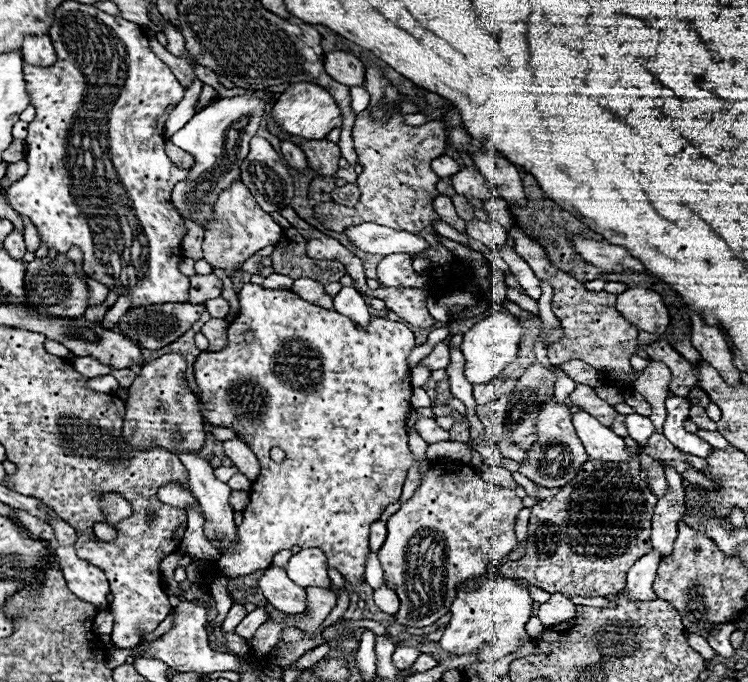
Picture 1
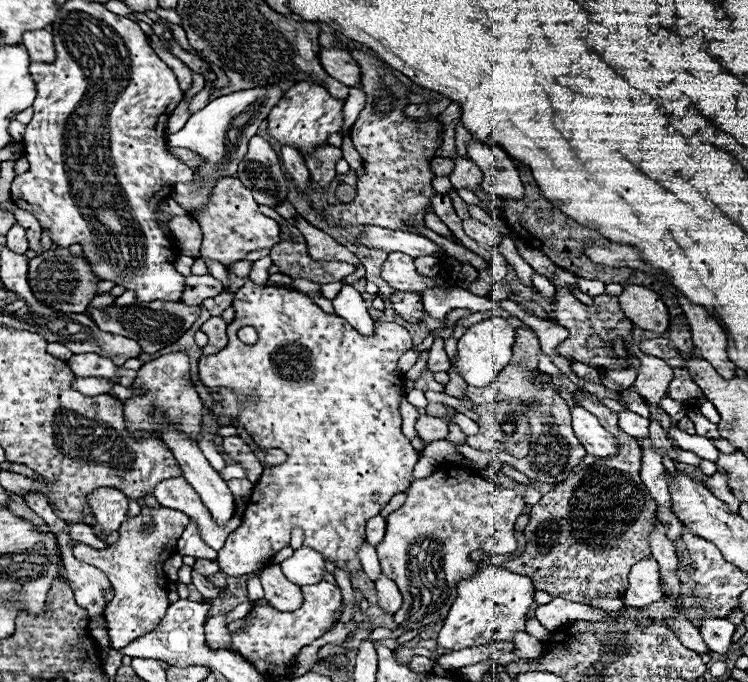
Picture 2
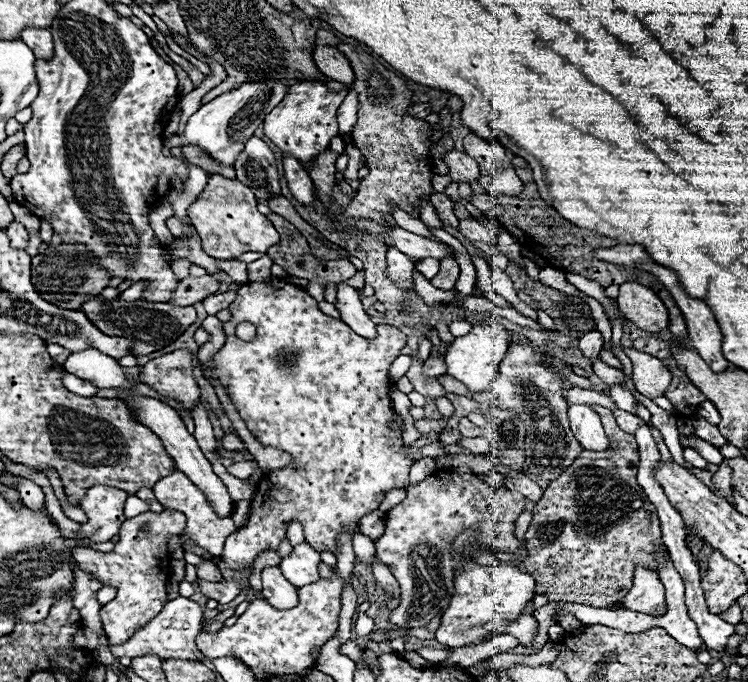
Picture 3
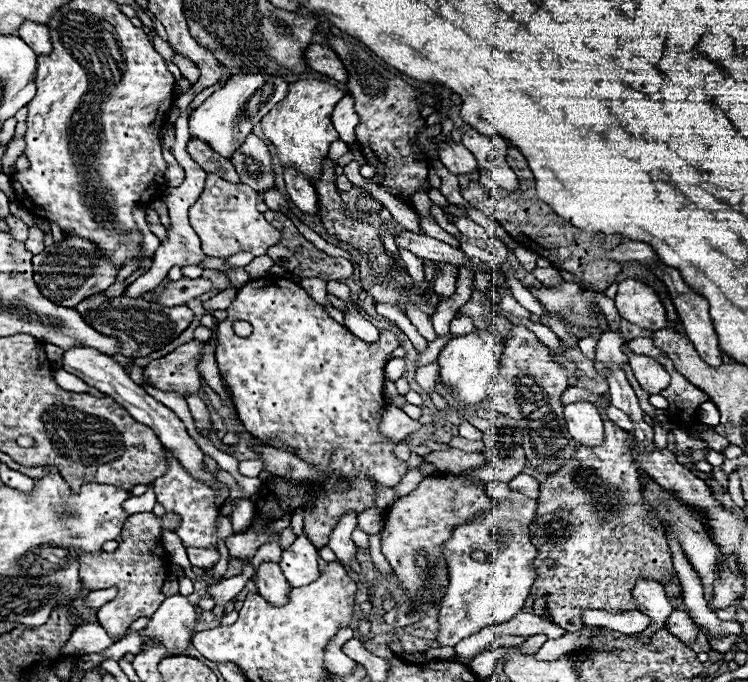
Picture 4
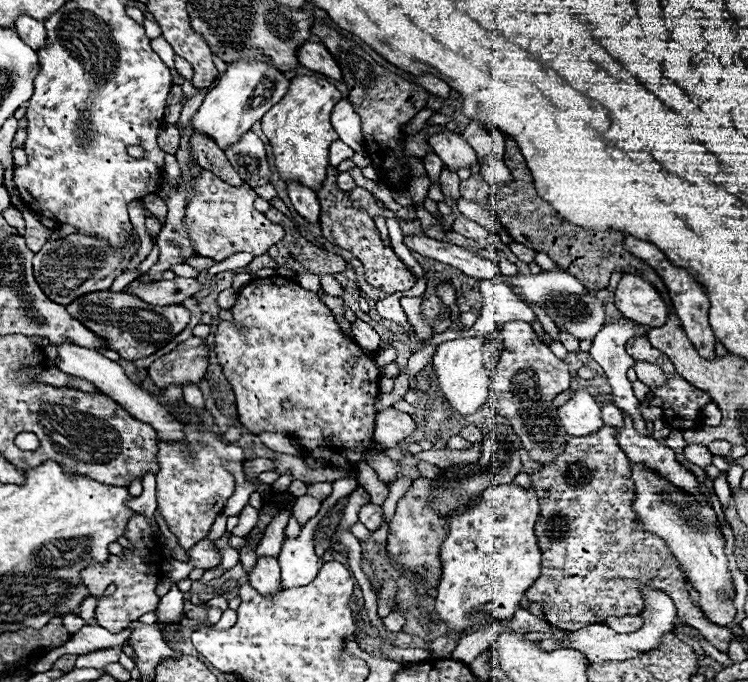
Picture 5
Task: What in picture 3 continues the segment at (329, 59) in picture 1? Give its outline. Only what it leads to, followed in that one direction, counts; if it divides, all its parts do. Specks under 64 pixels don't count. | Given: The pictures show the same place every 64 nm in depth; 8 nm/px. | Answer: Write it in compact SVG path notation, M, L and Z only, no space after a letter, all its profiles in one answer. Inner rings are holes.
M314 46L312 60L314 60L316 68L322 74L326 74L328 78L338 80L342 84L352 84L354 72L352 72L348 60L342 56L342 52L338 52L336 48L330 48L330 46Z

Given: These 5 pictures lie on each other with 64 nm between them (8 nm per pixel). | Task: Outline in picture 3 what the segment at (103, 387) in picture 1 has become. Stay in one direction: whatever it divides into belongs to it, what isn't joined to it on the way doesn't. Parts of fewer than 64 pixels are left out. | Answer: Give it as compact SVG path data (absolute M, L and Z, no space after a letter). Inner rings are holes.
M68 372L62 374L62 384L64 384L66 390L80 394L80 396L94 396L96 394L96 388L94 388L92 382L86 382L86 380L82 380L74 374L68 374Z

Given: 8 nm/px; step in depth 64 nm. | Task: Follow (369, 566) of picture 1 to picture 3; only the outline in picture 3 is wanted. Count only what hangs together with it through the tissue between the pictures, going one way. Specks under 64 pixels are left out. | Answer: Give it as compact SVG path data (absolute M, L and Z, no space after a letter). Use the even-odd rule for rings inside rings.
M356 532L354 536L352 536L352 542L354 542L354 552L356 552L356 556L358 558L362 558L366 564L372 564L372 556L374 556L374 542L368 538L368 536L364 536L364 534L360 534L360 532Z

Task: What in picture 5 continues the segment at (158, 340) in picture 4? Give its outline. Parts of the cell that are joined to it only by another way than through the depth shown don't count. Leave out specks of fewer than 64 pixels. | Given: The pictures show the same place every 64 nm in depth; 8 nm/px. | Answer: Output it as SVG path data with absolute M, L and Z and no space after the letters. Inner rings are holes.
M110 290L84 294L78 300L74 300L72 304L68 304L66 312L72 318L80 320L80 324L84 324L88 330L92 330L94 334L104 338L106 346L110 350L120 352L120 356L126 360L146 358L146 356L154 354L156 350L164 348L174 336L178 336L186 328L186 324L190 320L190 312L180 304L176 304L176 306L152 306L152 304L142 302L140 298L136 298L132 294L110 292ZM130 346L138 348L138 352L124 354L124 350Z

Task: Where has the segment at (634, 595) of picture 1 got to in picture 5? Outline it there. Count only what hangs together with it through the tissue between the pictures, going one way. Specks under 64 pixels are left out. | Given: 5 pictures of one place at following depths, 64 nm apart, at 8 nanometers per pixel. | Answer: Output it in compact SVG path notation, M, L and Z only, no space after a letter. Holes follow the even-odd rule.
M642 588L644 592L644 612L642 612L642 618L644 618L644 624L640 630L628 634L619 634L614 630L604 626L603 624L592 624L584 628L584 630L578 630L576 632L568 632L568 642L558 642L558 640L544 640L542 646L546 650L550 648L562 648L562 646L570 646L570 648L576 648L576 650L582 650L590 662L604 662L604 660L628 660L628 658L634 658L638 654L644 654L644 652L650 652L650 650L656 650L662 642L662 636L666 632L674 632L674 618L676 618L676 606L672 604L672 600L668 596L664 596L662 592L656 592L652 588Z

